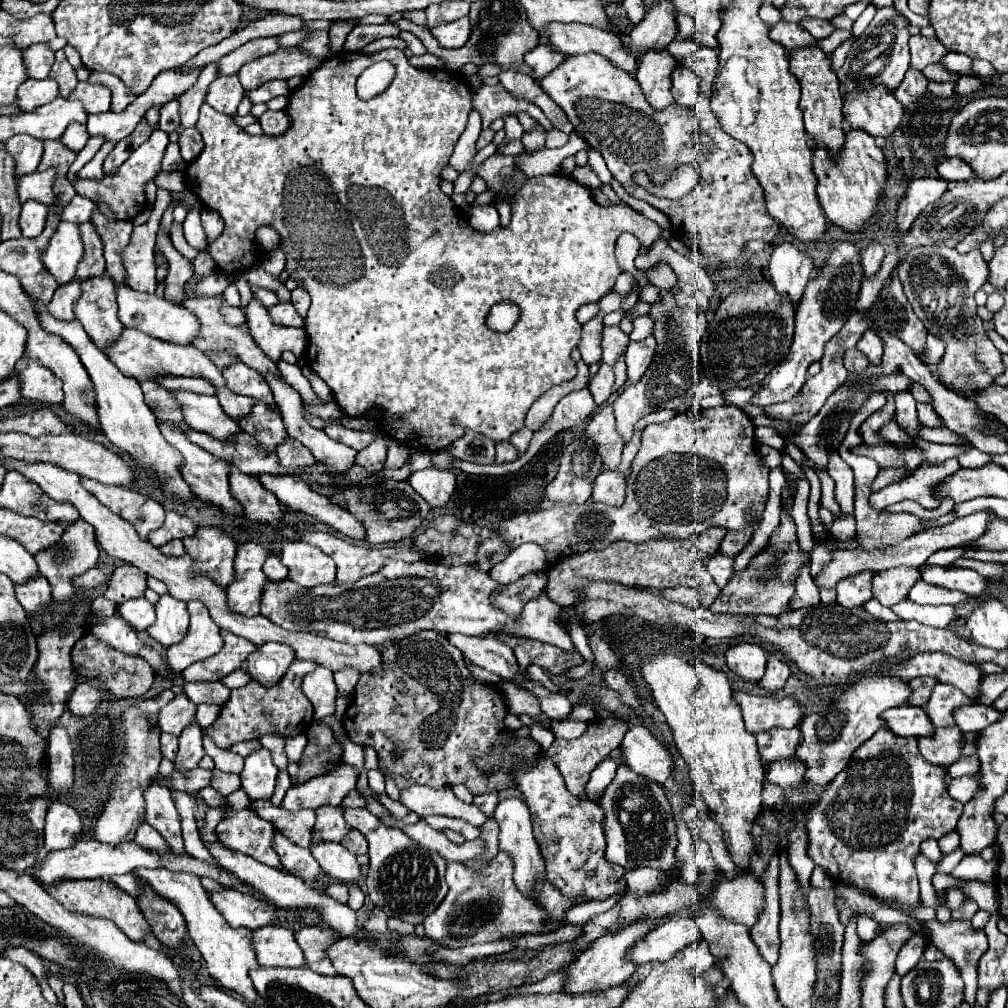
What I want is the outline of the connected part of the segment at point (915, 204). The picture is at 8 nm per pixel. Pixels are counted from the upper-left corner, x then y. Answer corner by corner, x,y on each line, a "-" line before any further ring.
919,177
909,183
905,197
897,205
897,235
905,235
915,221
915,217
927,207
929,203
935,203
939,199
949,183
937,179
937,177

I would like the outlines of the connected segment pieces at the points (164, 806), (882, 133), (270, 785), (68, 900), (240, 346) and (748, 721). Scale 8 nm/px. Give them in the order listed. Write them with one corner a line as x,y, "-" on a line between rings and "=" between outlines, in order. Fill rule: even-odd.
153,783
149,789
143,791
147,801
147,823
159,831
159,835
169,843
169,847
177,853
183,853
183,839
181,839
181,827
177,809
171,799
171,791
163,785
=
875,85
871,91
847,93
843,97
843,121
847,127
857,127
873,137
887,139
901,123
903,105
885,85
=
267,749
255,751
245,759
245,769
241,773
241,789
247,793
251,801
269,799
275,789
277,767
271,761
271,753
=
65,879
55,885
43,885
49,895
53,895
65,909
73,913
83,913
83,915
93,915
93,917
103,917
113,921
129,939
133,941
143,941
147,933
151,933
149,923
145,923
145,917
141,915
137,901
117,885
105,879
=
219,295
217,297
203,297
203,299
185,299
183,305
189,313
195,313
195,317
201,323
199,335
197,335
197,339
193,339
193,347
197,347
199,351
223,351
223,349
227,349
229,353
239,355
239,359
247,367
255,369
261,375
277,375
277,377
281,375
277,365
269,357
265,357
265,353
253,343
251,333
249,333
247,327
233,327
233,325
227,325
223,321
223,315
219,313
219,309
221,309
221,297
=
735,693
735,703
741,707
745,729
751,735
771,731
773,727
791,729
799,723
803,711
795,699
755,697
747,693

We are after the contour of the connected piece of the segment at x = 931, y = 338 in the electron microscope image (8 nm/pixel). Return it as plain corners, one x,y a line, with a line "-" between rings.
929,333
927,343
929,343
929,359
923,359
923,363
937,363
937,359
941,359
945,353
945,341
941,341
939,337

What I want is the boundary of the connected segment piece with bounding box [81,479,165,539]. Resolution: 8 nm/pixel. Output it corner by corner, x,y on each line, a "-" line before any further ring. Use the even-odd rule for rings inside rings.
81,479
81,483
107,509
111,509
115,515
121,515
129,523
133,523
133,527
143,539
147,539
149,531
159,529
165,521
165,509
157,501
149,499
147,495
141,495
135,489
111,487
91,479

